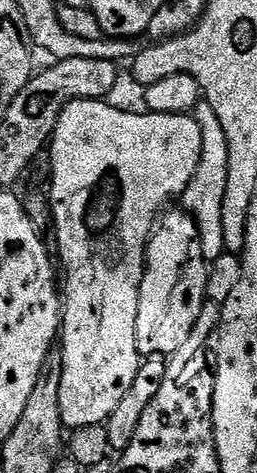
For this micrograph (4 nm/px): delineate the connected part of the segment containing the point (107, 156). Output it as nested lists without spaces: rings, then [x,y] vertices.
[[[107,99],[71,100],[61,110],[59,116],[55,117],[54,127],[50,132],[52,224],[54,229],[56,228],[56,248],[60,251],[58,264],[62,269],[62,323],[58,333],[58,350],[62,354],[62,386],[58,386],[58,410],[64,427],[68,430],[107,422],[134,384],[135,375],[138,374],[142,363],[136,341],[136,327],[138,326],[138,298],[144,277],[144,262],[148,255],[148,242],[154,231],[154,225],[165,207],[163,204],[171,196],[183,197],[186,186],[190,186],[190,178],[194,178],[194,170],[198,170],[198,162],[202,158],[202,130],[198,126],[195,115],[179,116],[150,111],[123,112],[122,109],[108,103],[112,102]]]

